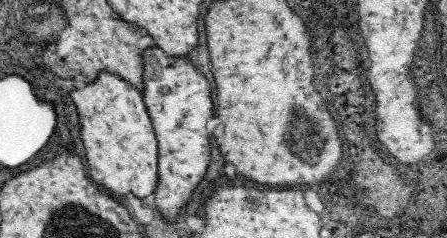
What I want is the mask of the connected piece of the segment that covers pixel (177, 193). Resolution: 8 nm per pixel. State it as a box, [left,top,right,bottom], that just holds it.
[140,46,213,222]

